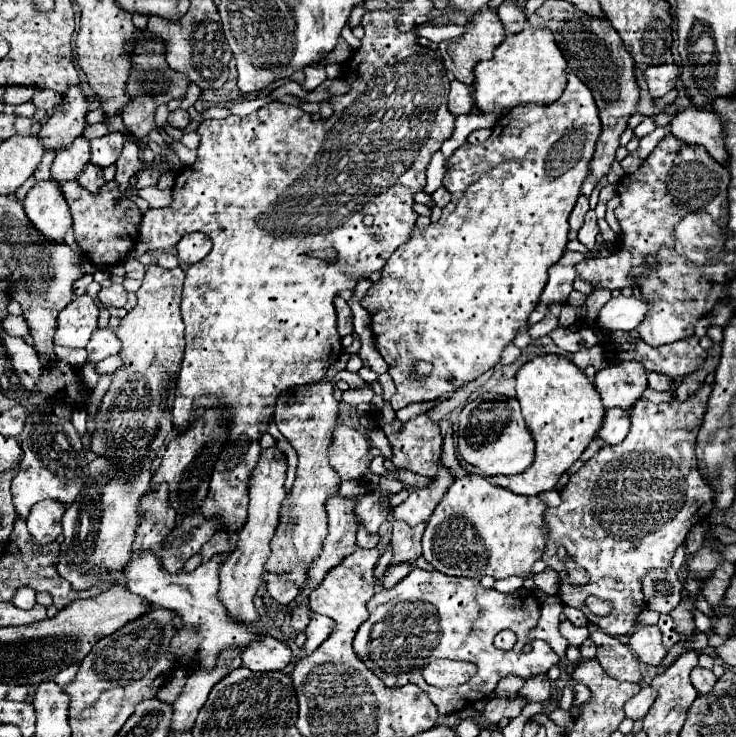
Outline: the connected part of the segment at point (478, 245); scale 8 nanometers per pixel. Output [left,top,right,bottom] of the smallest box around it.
[360,75,600,409]

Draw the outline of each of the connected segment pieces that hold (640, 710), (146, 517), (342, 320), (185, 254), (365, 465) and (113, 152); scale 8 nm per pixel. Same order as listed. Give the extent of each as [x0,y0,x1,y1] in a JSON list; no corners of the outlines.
[[624,685,658,719],[132,485,176,553],[334,297,354,337],[176,233,212,265],[330,425,370,481],[90,133,124,167]]

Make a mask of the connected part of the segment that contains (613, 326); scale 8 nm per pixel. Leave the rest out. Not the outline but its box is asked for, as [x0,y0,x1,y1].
[598,295,648,331]

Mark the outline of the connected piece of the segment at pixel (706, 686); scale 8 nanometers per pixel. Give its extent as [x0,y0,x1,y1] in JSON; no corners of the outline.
[692,667,718,695]

